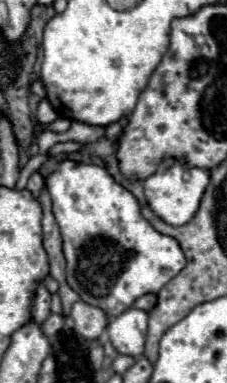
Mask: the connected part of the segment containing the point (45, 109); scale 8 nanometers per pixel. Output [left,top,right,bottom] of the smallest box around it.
[35,98,58,124]

